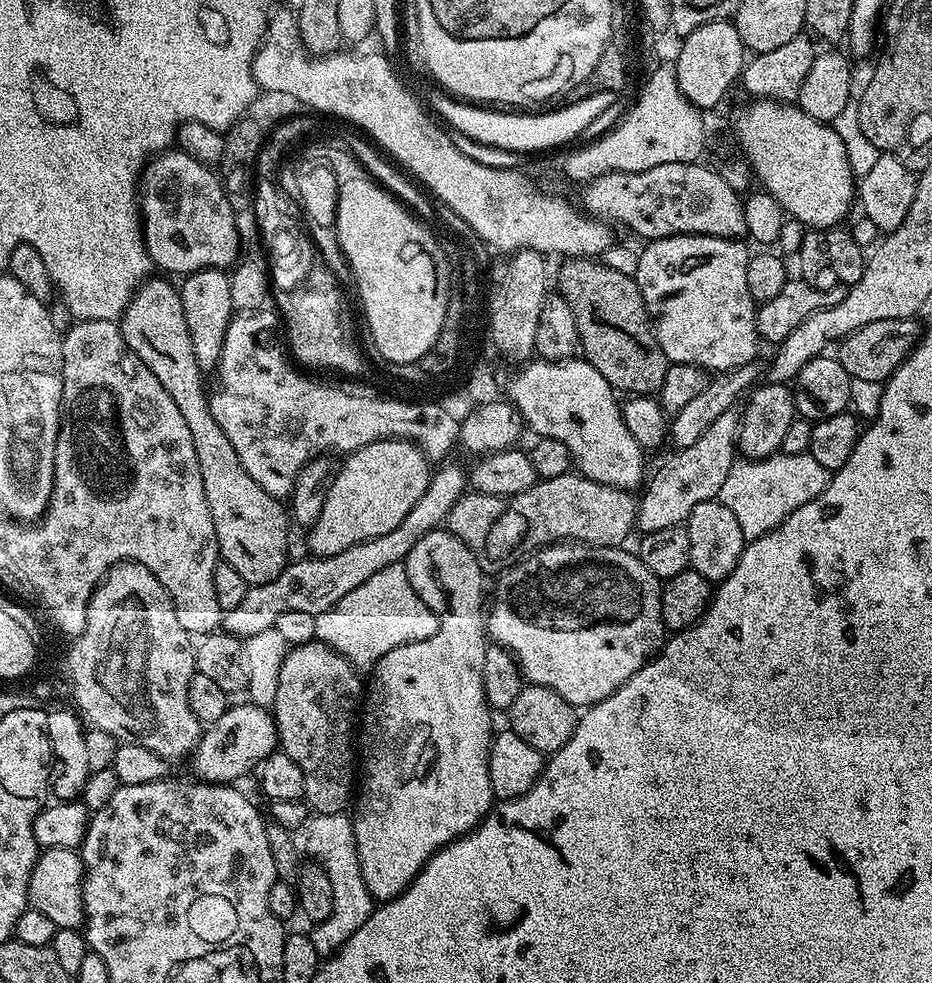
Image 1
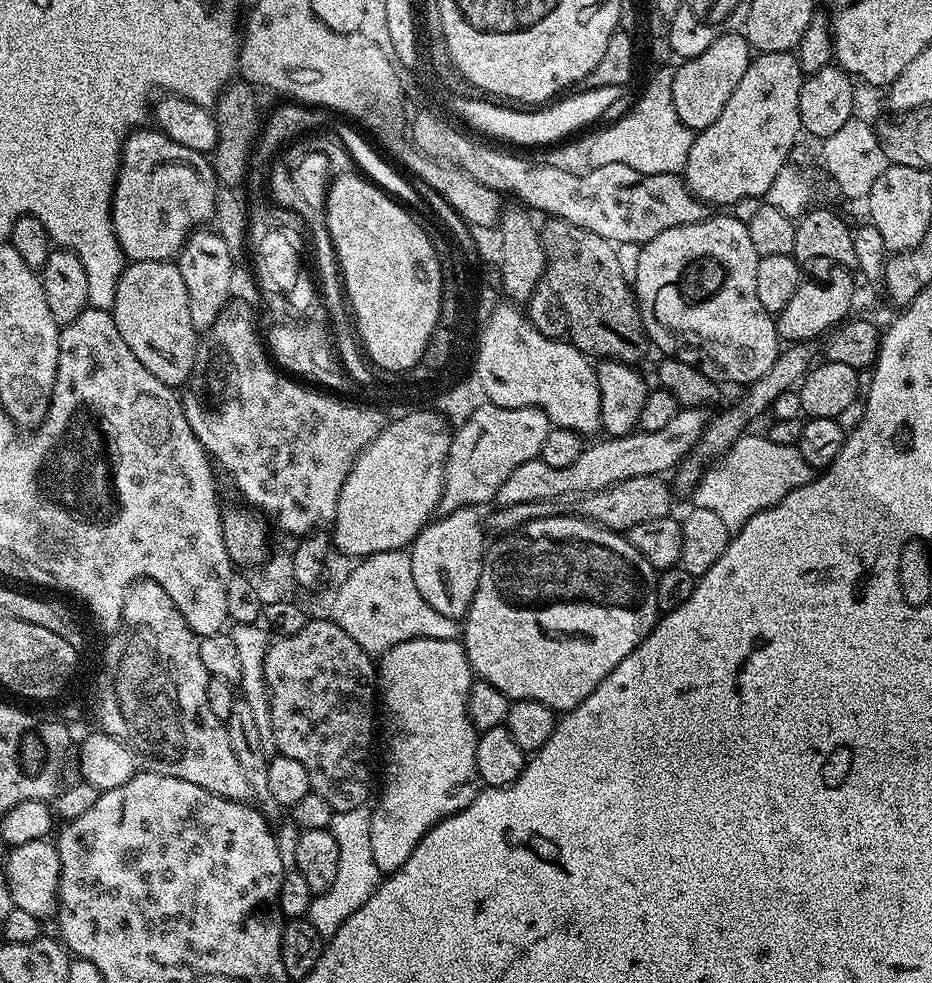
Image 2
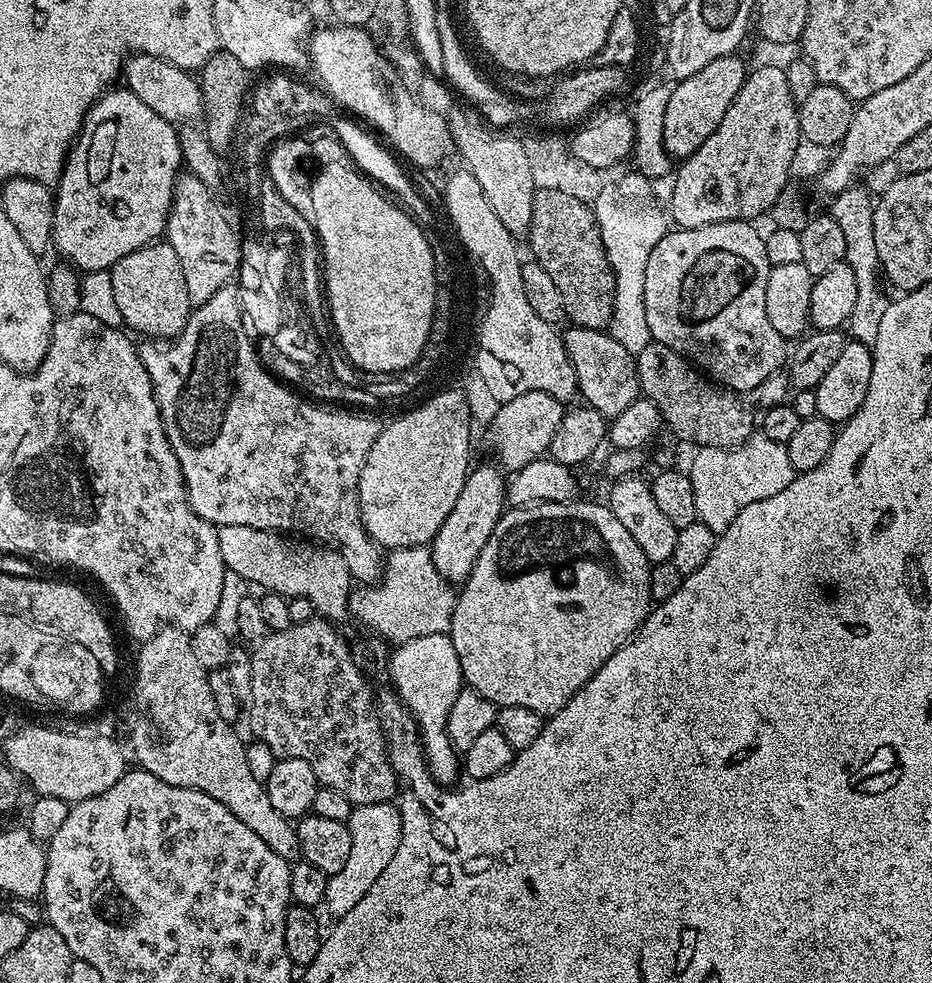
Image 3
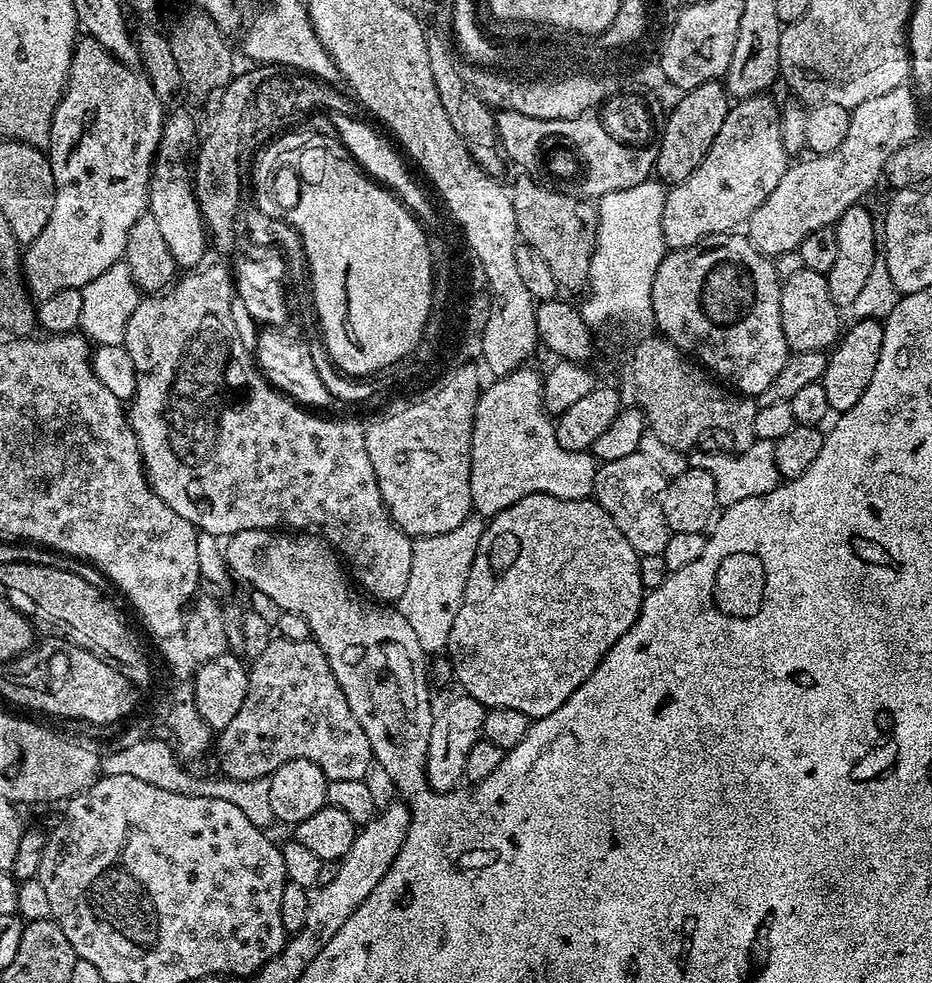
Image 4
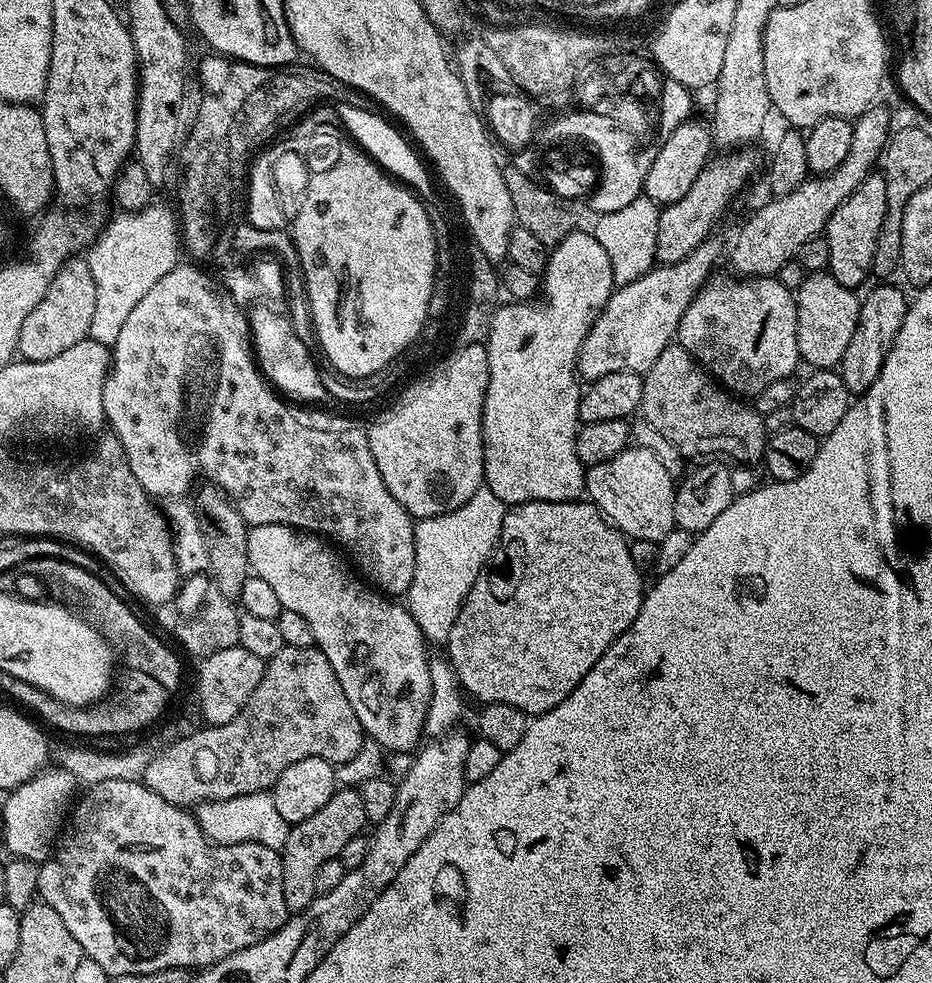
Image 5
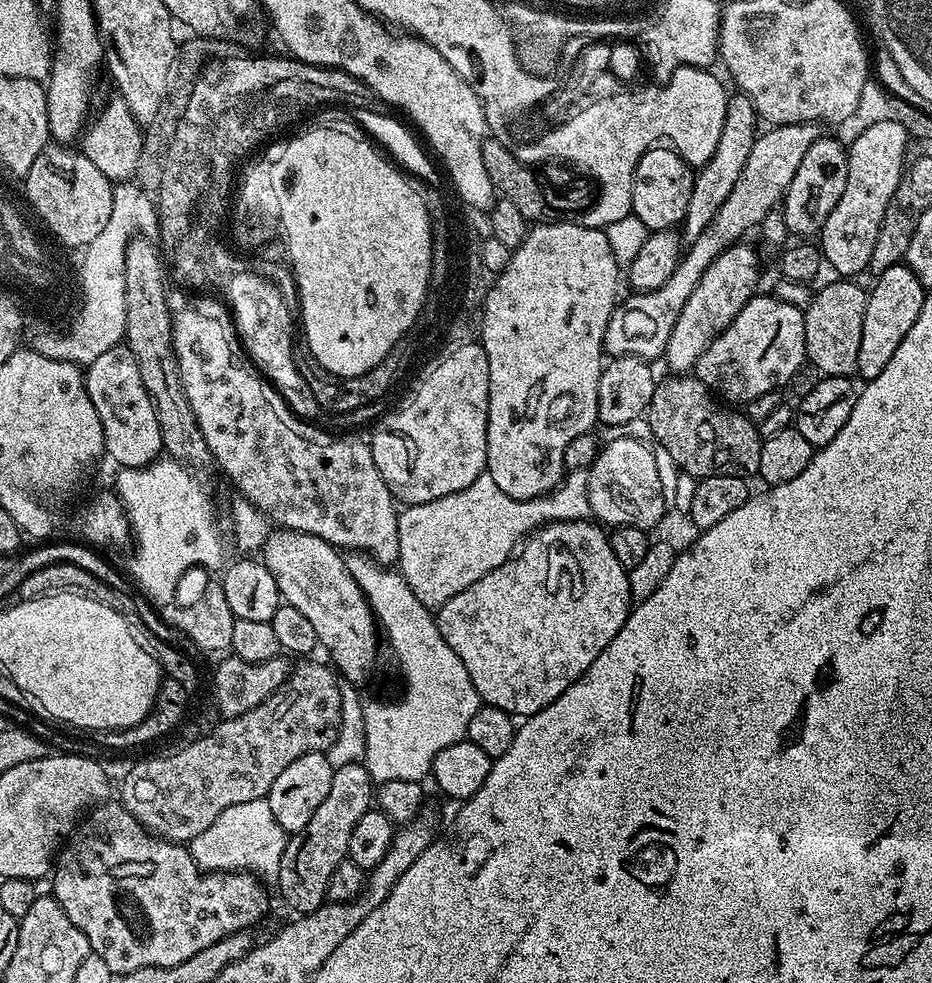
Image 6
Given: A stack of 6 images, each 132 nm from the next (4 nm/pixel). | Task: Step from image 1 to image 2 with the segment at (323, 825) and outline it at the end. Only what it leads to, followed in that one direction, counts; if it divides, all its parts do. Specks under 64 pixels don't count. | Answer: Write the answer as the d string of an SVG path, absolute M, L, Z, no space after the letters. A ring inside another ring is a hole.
M367 807L332 814L330 831L334 834L334 842L338 844L338 874L325 892L311 897L306 912L310 926L314 926L320 936L331 938L340 929L342 922L346 922L354 910L361 908L374 895L380 884L382 874L374 862L374 849L370 846L371 817Z

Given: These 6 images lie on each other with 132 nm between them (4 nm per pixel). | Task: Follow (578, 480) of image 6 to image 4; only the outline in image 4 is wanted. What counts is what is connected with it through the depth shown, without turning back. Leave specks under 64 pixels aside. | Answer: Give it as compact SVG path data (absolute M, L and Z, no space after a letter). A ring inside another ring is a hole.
M473 514L454 530L446 534L434 534L413 539L412 561L410 562L410 582L398 601L398 611L418 634L418 642L425 653L443 653L448 646L450 629L458 606L462 606L462 594L466 590L466 578L478 550L478 542L486 530L486 524L479 515Z

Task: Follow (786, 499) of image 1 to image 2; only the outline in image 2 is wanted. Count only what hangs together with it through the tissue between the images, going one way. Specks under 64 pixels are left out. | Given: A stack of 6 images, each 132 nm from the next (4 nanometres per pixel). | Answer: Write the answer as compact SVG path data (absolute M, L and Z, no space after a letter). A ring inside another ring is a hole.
M745 434L736 439L730 450L701 475L700 483L694 489L695 507L718 514L729 530L746 526L754 514L772 508L782 502L786 494L814 479L814 469L804 461L797 445L778 446L778 442L770 442L767 435L752 435Z

